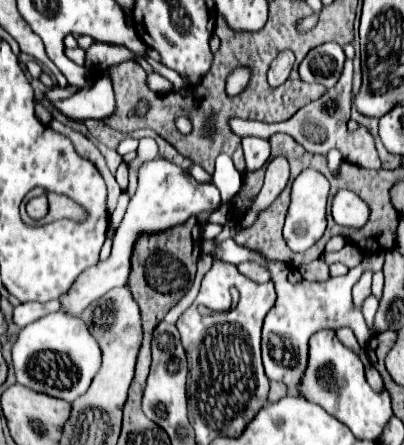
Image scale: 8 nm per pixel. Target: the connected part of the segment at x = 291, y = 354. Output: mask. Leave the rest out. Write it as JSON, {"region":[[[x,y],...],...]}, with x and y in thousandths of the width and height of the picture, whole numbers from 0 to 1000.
{"region":[[[559,539],[559,544],[550,544],[540,571],[545,571],[550,584],[559,584],[559,589],[569,589],[569,593],[634,589],[634,593],[653,598],[653,602],[668,611],[668,634],[678,634],[678,647],[683,647],[683,661],[688,661],[683,688],[658,706],[658,715],[653,715],[653,737],[649,737],[649,809],[653,809],[658,845],[663,845],[668,854],[698,854],[698,858],[713,867],[713,876],[728,876],[728,885],[733,885],[738,854],[743,854],[743,845],[748,845],[748,836],[752,836],[752,818],[757,818],[757,804],[762,804],[762,760],[767,760],[777,746],[787,746],[787,742],[832,742],[864,733],[879,748],[889,773],[896,780],[908,778],[916,764],[916,744],[906,724],[901,724],[896,701],[891,701],[891,697],[876,688],[876,679],[871,679],[871,647],[876,647],[876,638],[891,629],[891,620],[896,620],[906,607],[916,607],[916,611],[936,611],[936,607],[946,607],[946,598],[950,598],[950,571],[946,571],[946,566],[941,566],[941,571],[931,566],[931,571],[921,571],[921,575],[906,575],[906,580],[901,580],[881,602],[871,602],[856,620],[822,625],[822,629],[812,629],[812,634],[802,634],[802,638],[772,638],[772,634],[748,629],[738,643],[728,643],[728,638],[718,638],[718,634],[708,629],[708,620],[718,616],[718,602],[713,602],[708,589],[668,584],[668,580],[639,571],[639,566],[624,562],[624,557],[609,557],[609,553],[584,548],[579,539]]]}

